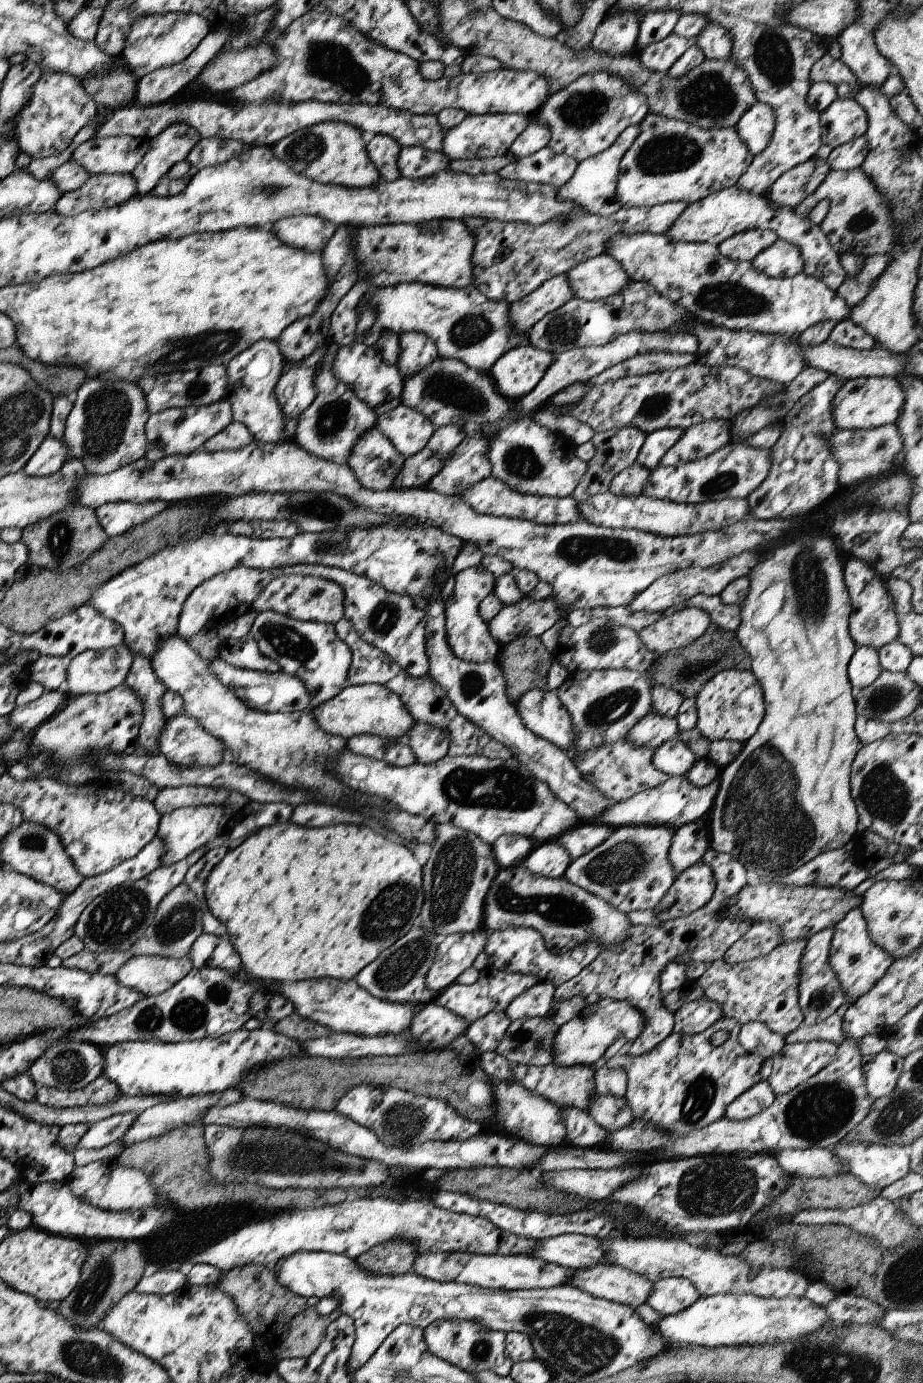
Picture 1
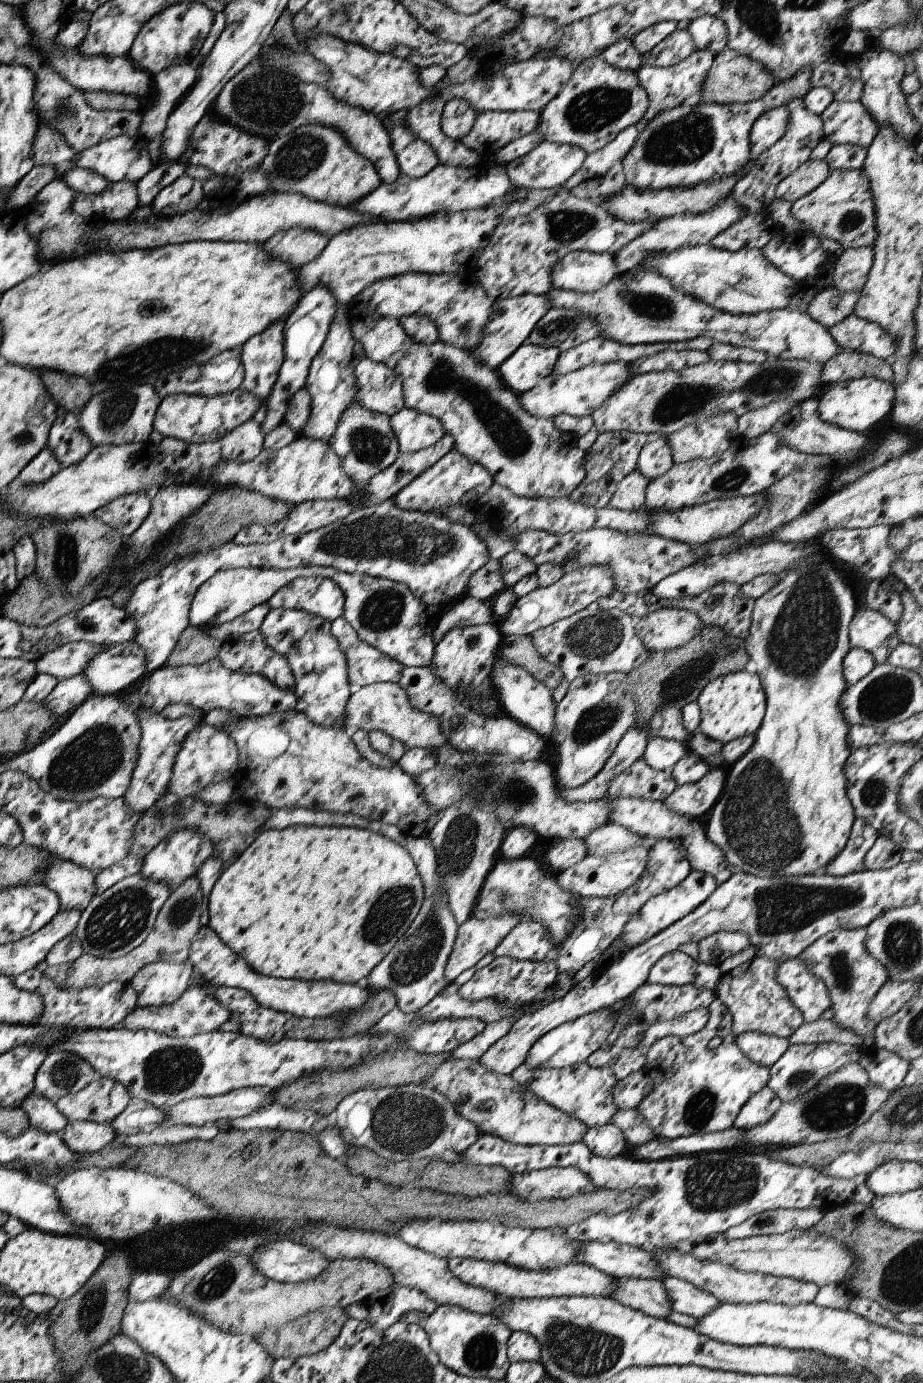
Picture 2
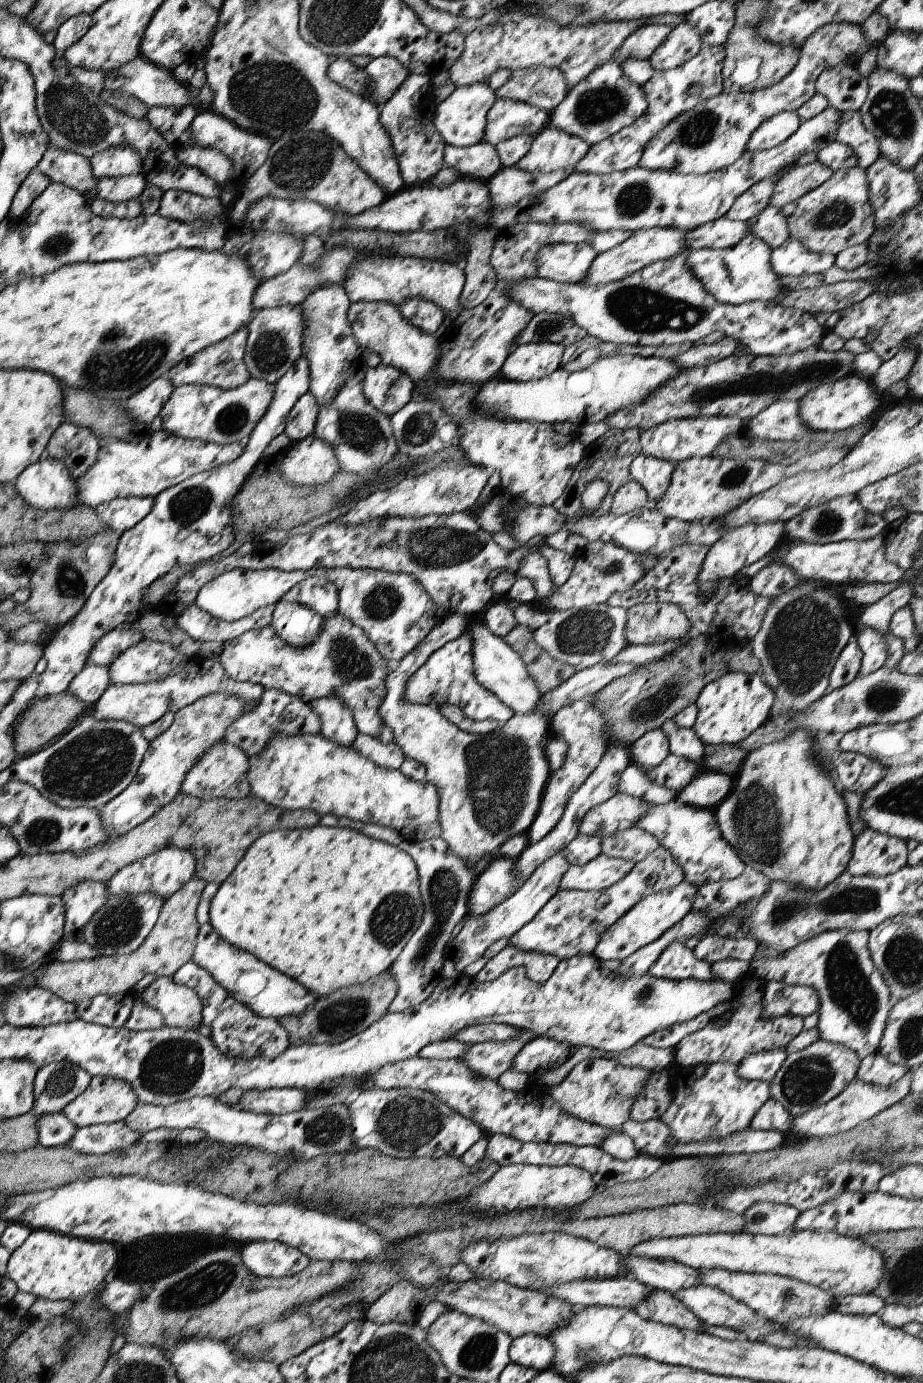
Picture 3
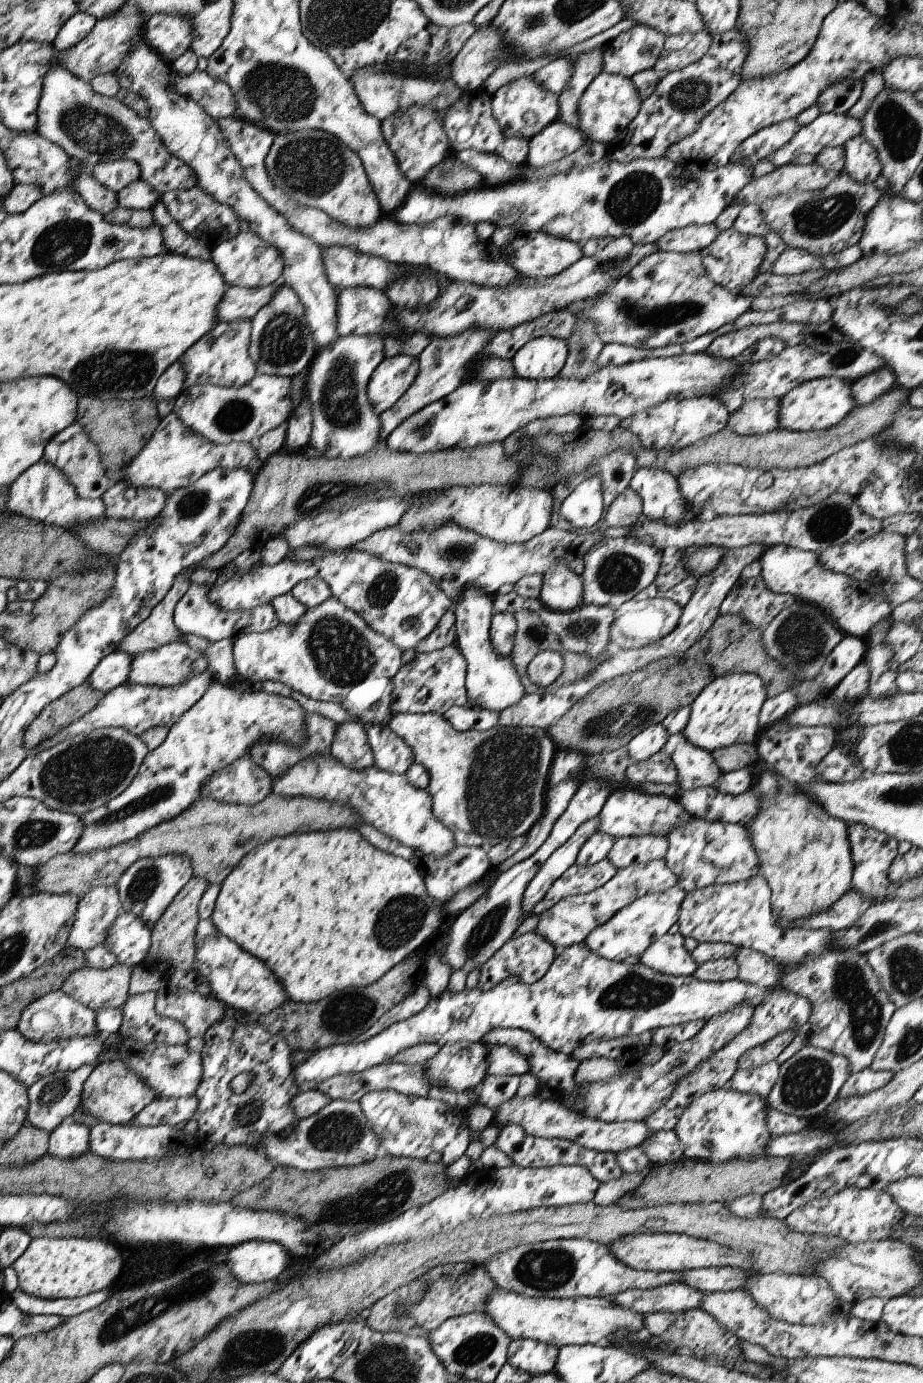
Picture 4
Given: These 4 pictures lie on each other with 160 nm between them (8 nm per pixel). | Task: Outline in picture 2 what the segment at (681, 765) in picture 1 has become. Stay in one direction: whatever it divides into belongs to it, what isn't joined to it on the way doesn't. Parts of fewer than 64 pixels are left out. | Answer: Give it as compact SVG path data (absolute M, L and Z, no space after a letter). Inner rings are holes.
M652 737L644 748L643 761L657 772L670 771L687 750L687 745L677 740Z

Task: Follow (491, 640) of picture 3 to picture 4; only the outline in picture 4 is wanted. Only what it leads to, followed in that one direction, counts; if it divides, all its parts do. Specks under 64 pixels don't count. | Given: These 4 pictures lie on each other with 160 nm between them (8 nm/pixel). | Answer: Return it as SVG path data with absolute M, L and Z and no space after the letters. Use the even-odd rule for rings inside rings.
M467 587L453 604L453 610L455 647L462 653L466 662L464 682L466 706L498 713L501 709L516 703L525 693L511 659L496 655L490 645L488 630L494 613L493 598L494 596L482 591L479 587Z

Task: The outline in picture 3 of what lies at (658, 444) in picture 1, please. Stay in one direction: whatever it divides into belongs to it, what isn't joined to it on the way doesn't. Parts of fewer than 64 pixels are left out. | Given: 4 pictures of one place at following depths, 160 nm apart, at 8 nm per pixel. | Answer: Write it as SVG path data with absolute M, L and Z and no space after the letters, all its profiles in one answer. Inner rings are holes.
M639 454L628 468L629 477L641 484L650 504L665 492L665 488L669 485L669 478L673 473L674 465L671 462L667 462L667 460L661 460L661 458Z

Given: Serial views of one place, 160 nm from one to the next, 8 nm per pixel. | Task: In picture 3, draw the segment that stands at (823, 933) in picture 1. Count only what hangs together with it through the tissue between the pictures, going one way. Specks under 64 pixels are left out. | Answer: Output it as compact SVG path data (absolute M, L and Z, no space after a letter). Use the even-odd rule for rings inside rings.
M769 980L765 982L761 994L761 1018L777 1018L777 1016L799 1016L804 1019L815 1014L819 1008L819 996L809 986L783 984Z

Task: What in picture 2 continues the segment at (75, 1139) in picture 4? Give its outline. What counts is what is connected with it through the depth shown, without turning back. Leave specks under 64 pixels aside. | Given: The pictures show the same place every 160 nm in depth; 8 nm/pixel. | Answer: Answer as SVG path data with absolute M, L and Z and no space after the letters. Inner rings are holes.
M32 1092L27 1094L27 1098L23 1098L19 1108L27 1115L31 1128L45 1132L45 1134L61 1132L68 1122L65 1116L55 1108L53 1100L35 1096Z

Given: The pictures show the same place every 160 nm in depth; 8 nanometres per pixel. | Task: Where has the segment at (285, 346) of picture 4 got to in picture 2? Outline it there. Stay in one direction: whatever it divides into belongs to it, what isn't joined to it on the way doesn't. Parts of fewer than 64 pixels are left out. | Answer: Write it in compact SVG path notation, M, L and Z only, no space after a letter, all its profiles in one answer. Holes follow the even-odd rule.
M283 320L271 322L263 332L240 346L239 365L243 369L243 382L238 388L253 394L261 402L257 418L265 414L267 396L283 362L283 326Z

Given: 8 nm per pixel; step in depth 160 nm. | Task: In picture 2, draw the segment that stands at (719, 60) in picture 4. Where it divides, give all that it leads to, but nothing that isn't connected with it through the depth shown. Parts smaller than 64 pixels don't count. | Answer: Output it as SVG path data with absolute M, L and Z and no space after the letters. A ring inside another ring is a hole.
M695 49L687 58L673 66L657 68L641 65L635 74L648 98L648 107L642 118L642 126L645 126L657 113L675 108L697 96L714 57L714 54L711 54L708 50Z

